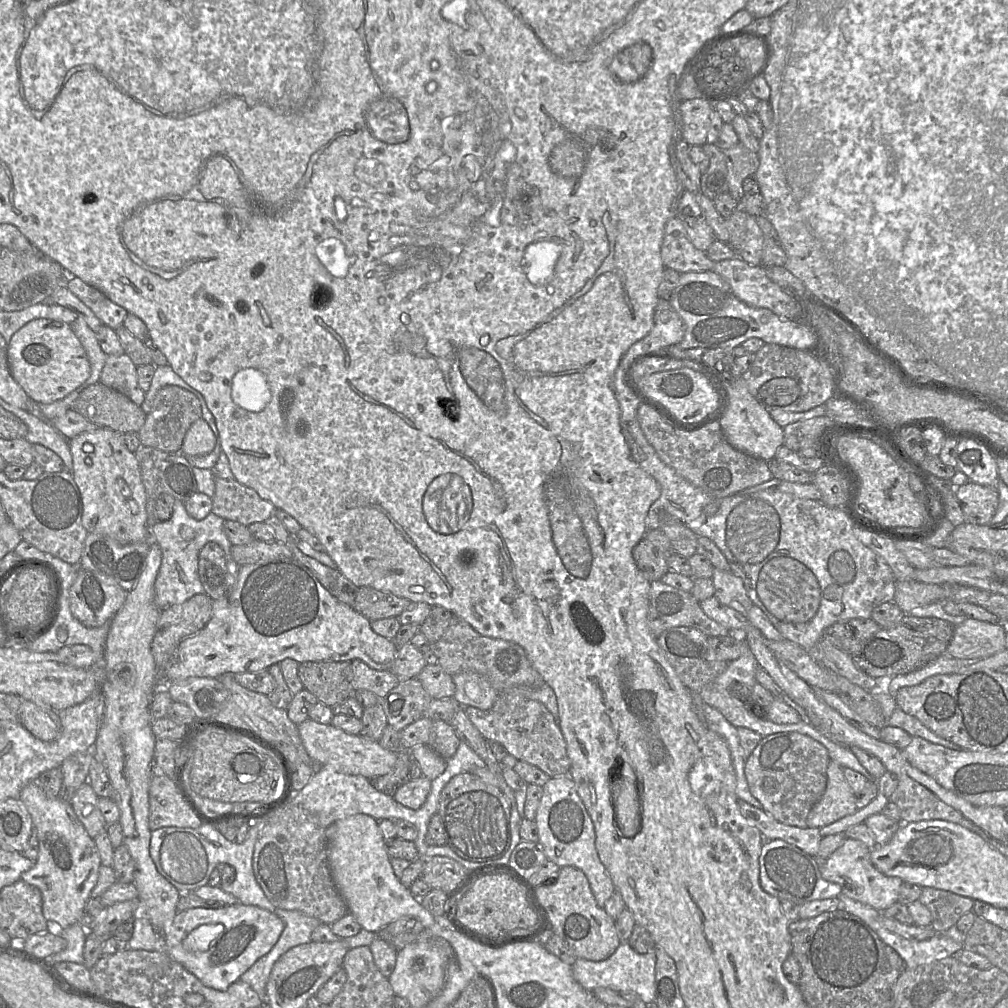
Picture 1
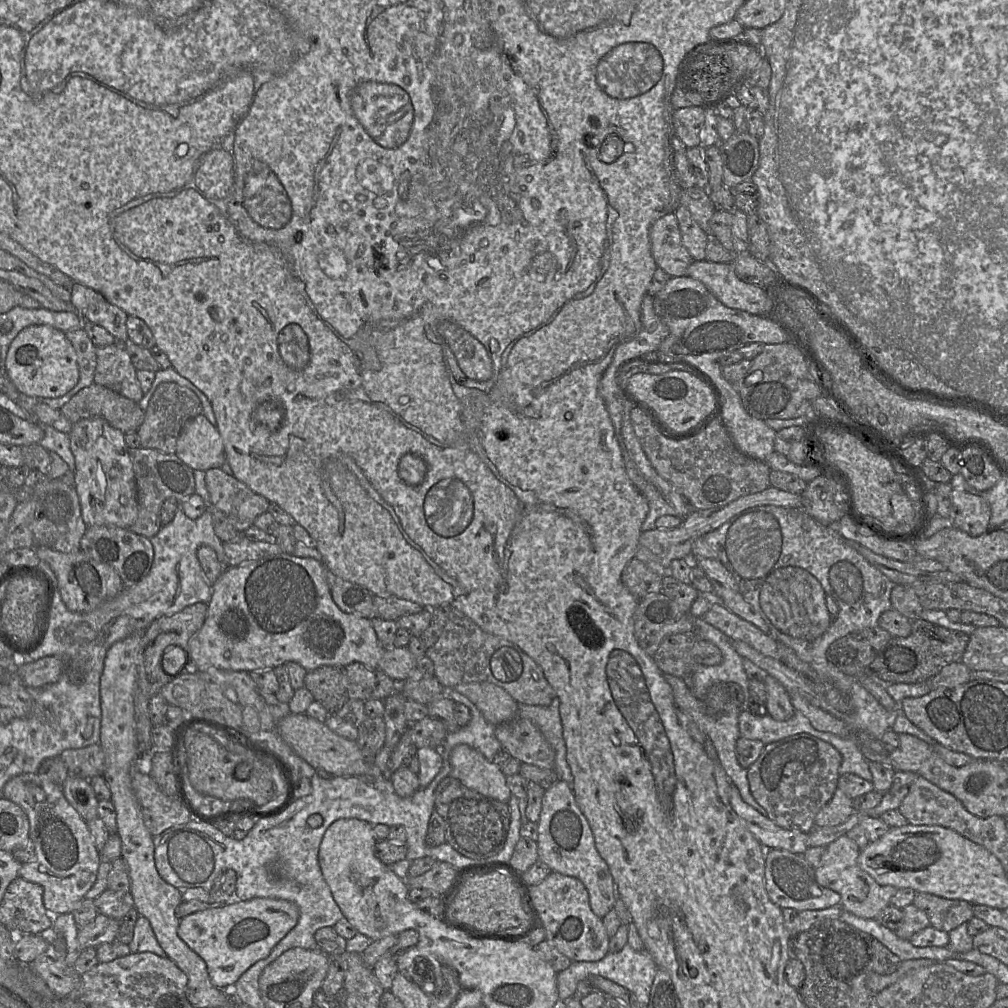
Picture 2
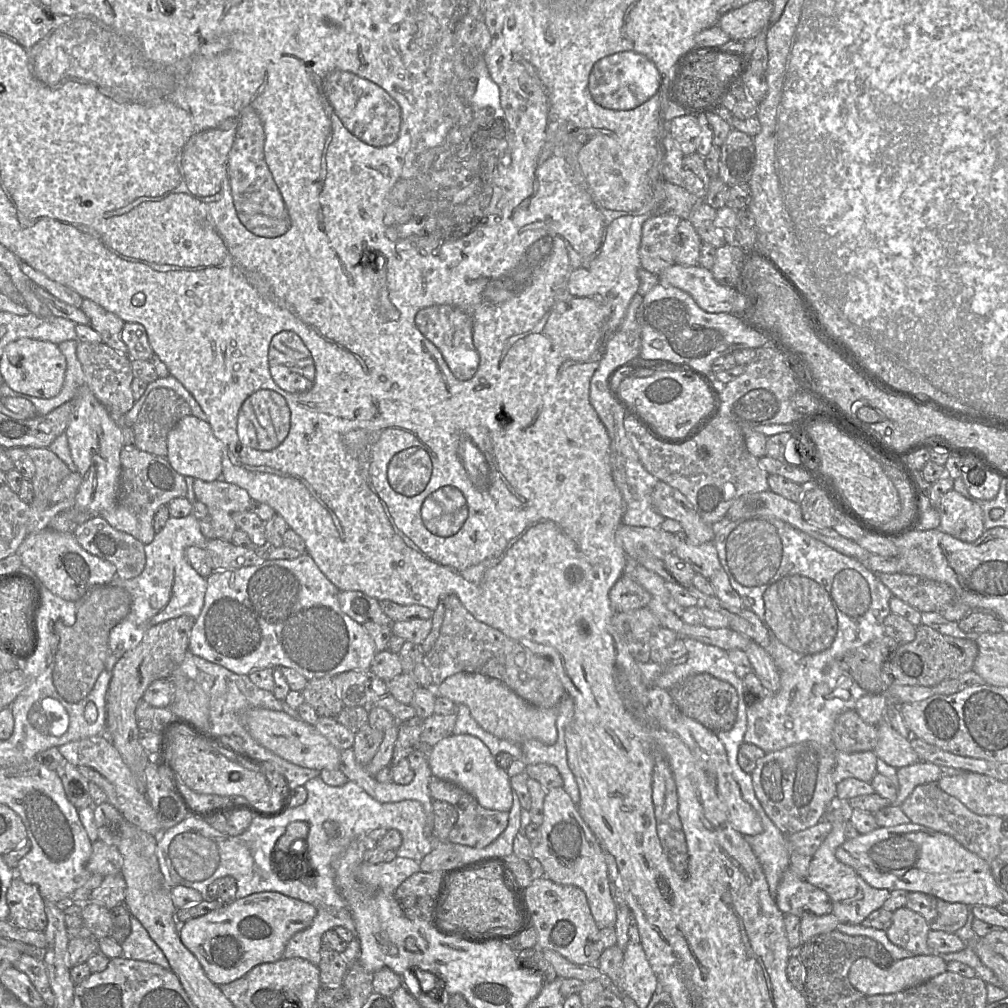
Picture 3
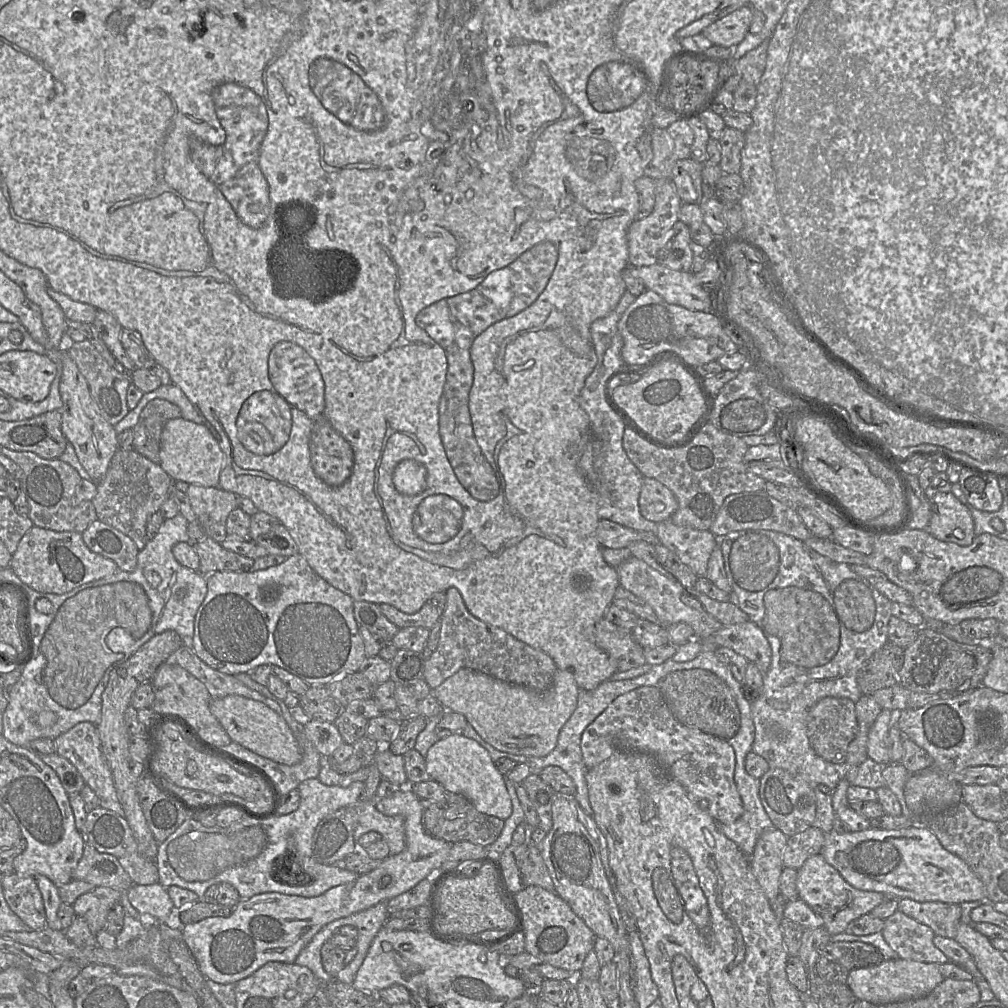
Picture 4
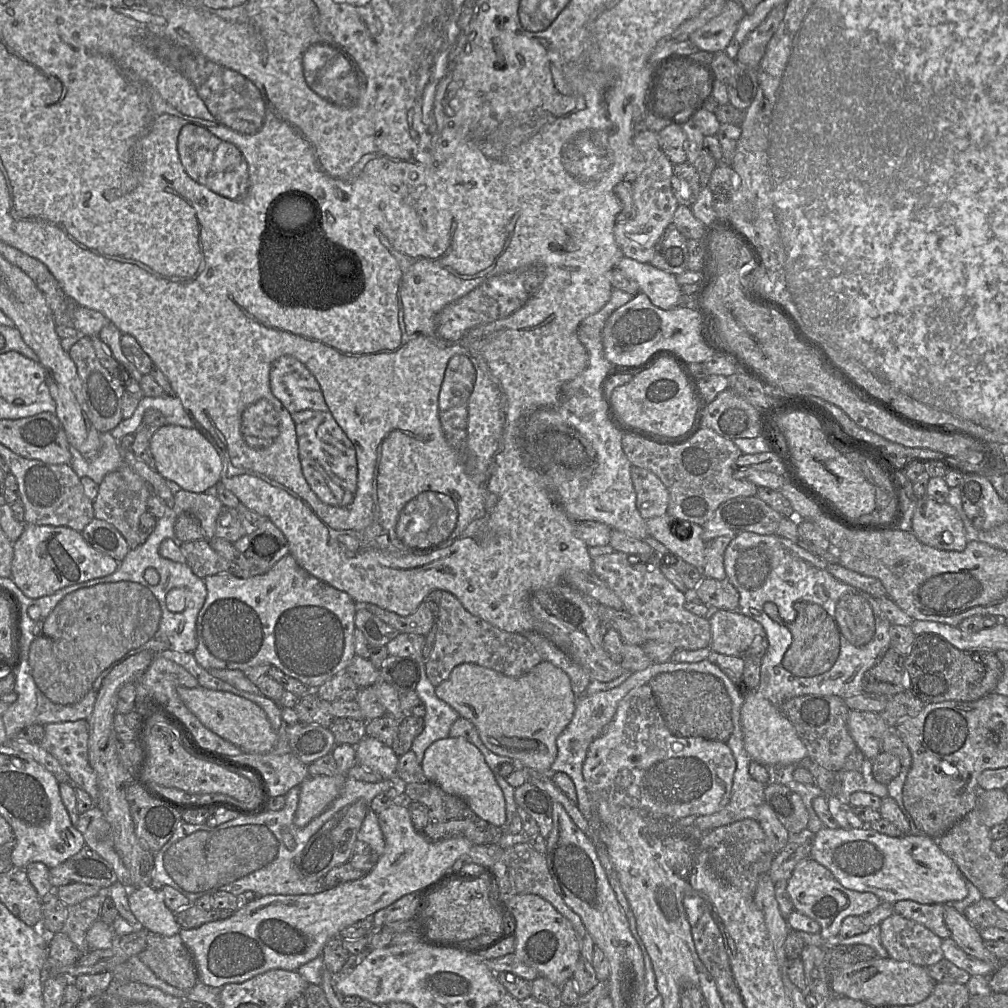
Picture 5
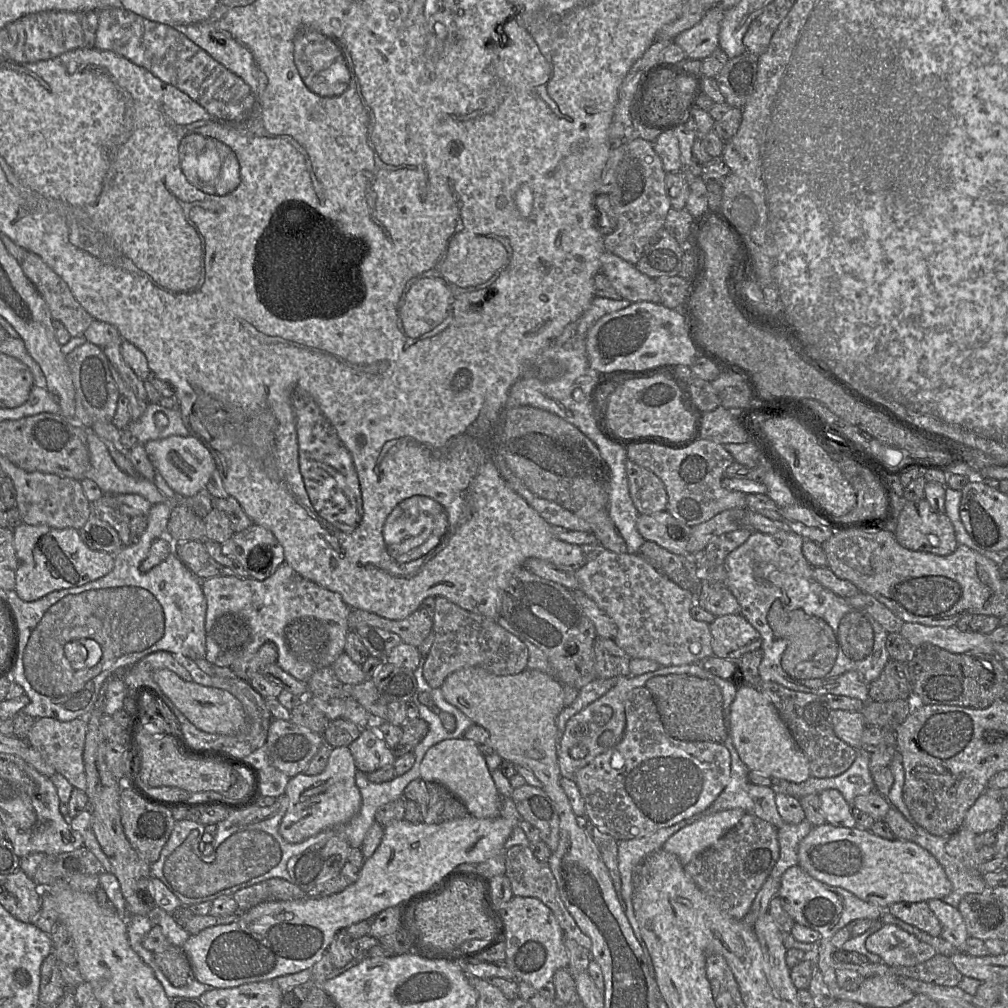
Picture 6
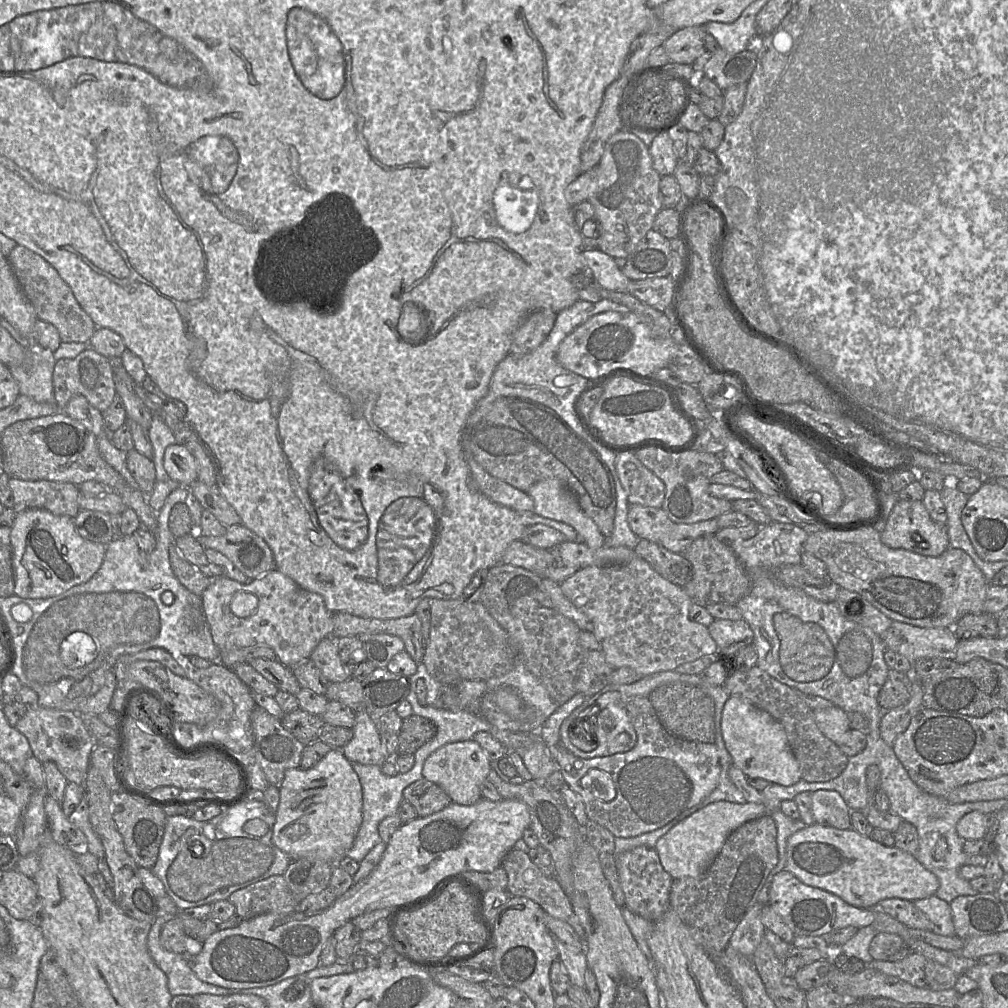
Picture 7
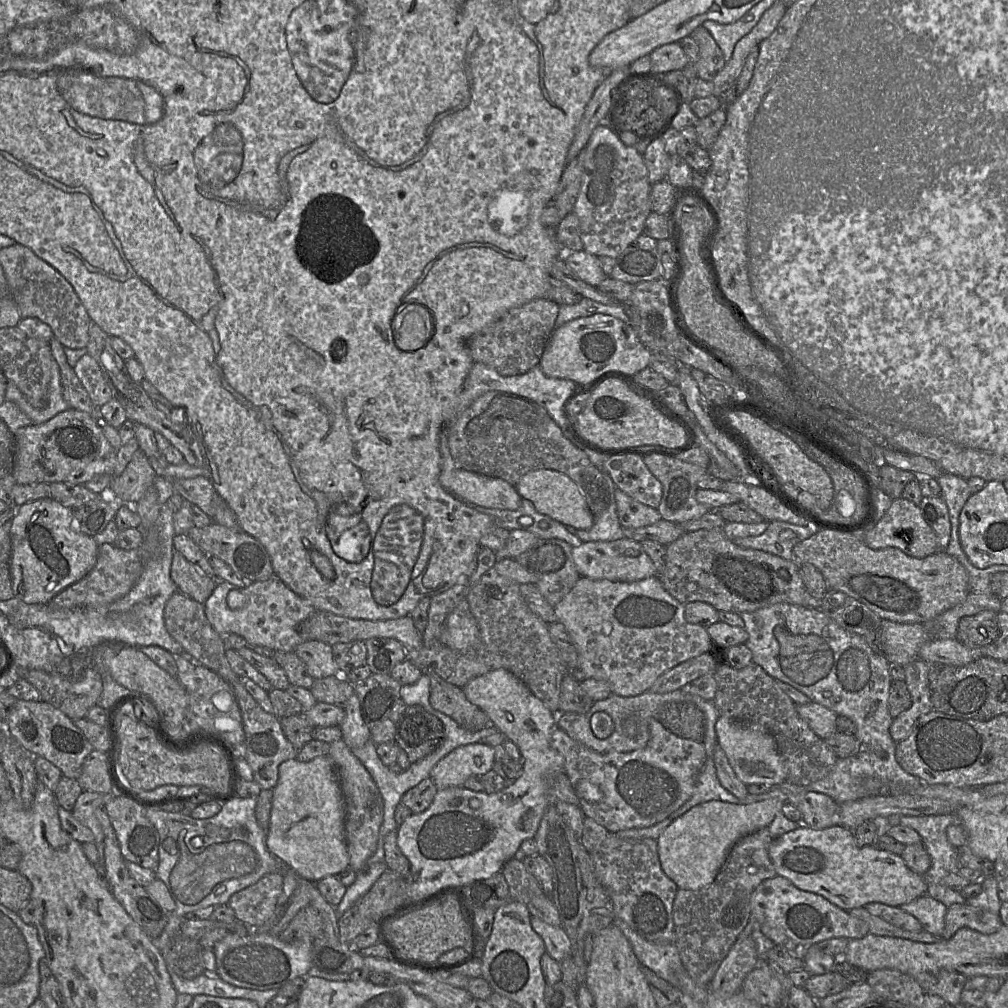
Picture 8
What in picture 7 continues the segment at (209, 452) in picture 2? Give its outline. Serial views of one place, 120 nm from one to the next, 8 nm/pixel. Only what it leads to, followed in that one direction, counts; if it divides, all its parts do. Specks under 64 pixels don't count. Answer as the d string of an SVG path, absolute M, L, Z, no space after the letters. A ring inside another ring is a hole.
M169 445L164 451L164 469L171 480L180 484L179 487L190 487L198 479L197 463L193 455L182 445Z

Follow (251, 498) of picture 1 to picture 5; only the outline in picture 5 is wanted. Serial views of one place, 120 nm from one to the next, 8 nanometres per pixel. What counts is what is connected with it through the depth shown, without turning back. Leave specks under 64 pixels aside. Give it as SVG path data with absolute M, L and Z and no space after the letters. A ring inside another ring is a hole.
M180 490L174 494L173 510L177 516L187 513L195 517L204 532L204 539L215 537L216 520L223 504L217 496Z

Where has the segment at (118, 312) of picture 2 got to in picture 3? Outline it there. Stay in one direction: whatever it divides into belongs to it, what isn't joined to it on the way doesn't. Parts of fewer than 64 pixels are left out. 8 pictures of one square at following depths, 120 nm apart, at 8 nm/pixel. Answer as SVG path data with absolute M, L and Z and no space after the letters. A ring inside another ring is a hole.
M83 298L80 309L89 318L90 326L100 334L103 343L118 353L127 355L127 346L122 340L125 322L121 318L87 298Z

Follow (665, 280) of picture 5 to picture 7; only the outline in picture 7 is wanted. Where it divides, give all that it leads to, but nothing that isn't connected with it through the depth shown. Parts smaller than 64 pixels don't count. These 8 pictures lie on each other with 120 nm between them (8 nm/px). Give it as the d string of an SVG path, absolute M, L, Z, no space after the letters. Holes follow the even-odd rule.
M599 249L582 253L585 271L592 276L593 283L609 291L628 292L630 279L624 275L615 259Z

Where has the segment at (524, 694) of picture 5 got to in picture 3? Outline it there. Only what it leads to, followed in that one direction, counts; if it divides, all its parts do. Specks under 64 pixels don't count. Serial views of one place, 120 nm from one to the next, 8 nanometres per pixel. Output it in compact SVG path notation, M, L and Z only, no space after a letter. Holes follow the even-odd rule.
M459 672L433 689L437 696L448 698L456 705L466 705L473 719L485 731L500 739L519 745L529 739L537 739L546 745L552 745L557 740L557 706L540 708L531 705L497 679L478 673Z

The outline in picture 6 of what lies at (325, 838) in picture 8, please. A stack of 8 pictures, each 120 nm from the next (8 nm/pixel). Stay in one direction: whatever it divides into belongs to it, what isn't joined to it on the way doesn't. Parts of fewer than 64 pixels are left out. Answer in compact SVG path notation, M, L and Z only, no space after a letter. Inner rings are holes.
M337 747L332 749L327 765L320 774L309 776L300 773L290 778L285 790L289 805L279 826L282 838L289 843L299 843L355 816L362 804L355 782L356 771L349 748Z

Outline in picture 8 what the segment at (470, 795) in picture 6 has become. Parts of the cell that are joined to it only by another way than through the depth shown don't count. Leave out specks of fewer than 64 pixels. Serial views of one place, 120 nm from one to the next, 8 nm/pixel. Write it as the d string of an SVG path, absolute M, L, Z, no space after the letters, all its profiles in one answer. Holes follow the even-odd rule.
M477 742L457 747L431 770L430 779L438 790L463 787L471 776L482 776L492 770L495 751L492 746Z

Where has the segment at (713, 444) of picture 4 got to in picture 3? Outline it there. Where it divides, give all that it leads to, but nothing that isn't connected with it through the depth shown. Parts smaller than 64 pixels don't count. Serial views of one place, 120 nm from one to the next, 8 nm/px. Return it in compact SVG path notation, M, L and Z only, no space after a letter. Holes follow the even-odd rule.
M625 416L624 427L645 469L659 481L679 490L707 524L713 525L723 520L729 508L743 495L769 490L769 474L759 465L759 459L748 451L740 427L729 417L718 416L698 436L682 445L670 445L656 440L631 417Z

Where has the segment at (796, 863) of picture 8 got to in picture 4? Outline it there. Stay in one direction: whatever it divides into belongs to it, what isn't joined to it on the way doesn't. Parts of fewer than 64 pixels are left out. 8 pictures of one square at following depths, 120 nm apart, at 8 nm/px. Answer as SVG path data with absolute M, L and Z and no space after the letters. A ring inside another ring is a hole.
M918 824L900 830L873 827L848 833L833 830L826 833L821 854L849 884L860 890L918 902L962 904L986 901L986 889L968 864L946 850L929 828Z

